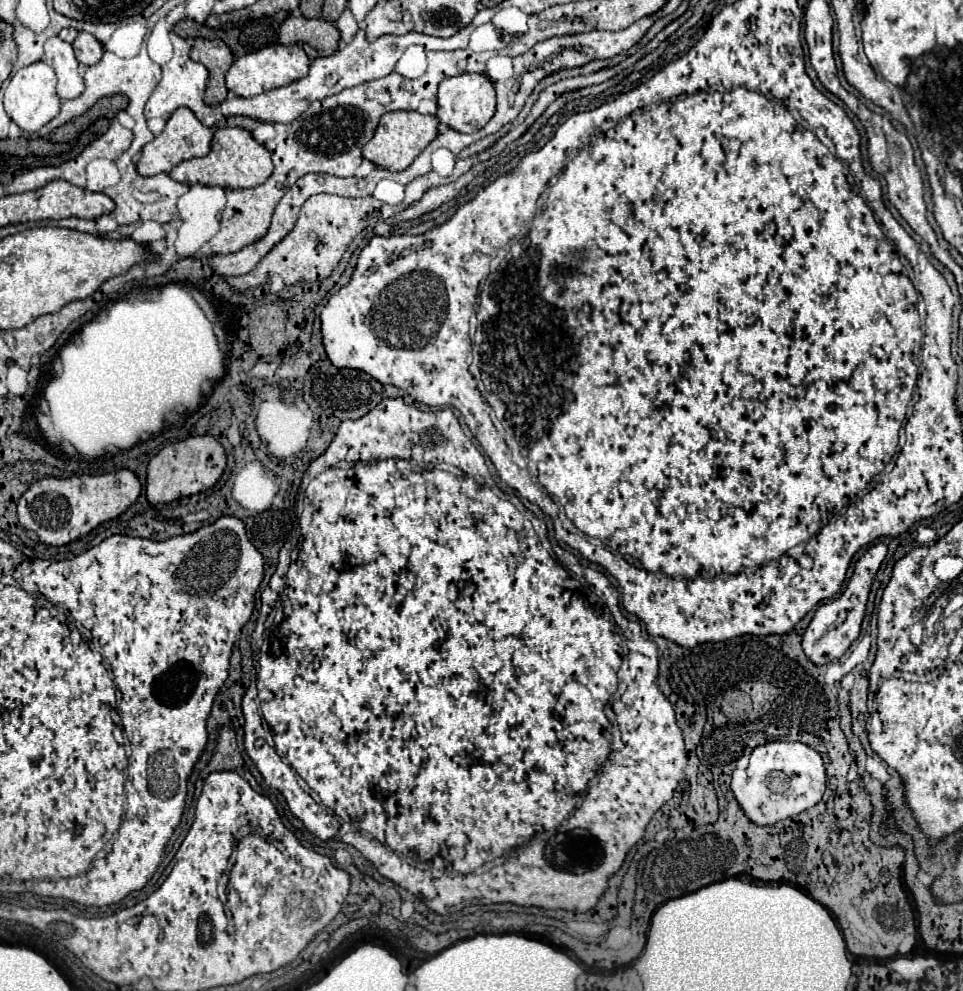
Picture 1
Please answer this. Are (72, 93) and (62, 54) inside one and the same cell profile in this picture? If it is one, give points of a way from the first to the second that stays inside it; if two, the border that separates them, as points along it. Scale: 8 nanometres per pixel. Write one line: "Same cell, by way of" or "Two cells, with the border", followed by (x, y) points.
Same cell, by way of (65, 71)

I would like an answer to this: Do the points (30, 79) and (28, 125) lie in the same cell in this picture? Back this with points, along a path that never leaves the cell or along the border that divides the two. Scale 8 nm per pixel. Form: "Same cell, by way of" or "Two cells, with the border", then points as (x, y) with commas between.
Same cell, by way of (34, 102)

